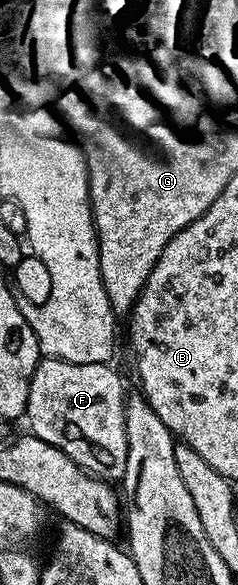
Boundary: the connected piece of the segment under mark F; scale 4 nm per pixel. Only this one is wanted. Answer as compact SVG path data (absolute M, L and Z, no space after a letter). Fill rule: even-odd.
M43 357L34 370L28 388L28 404L25 421L30 421L29 433L40 440L60 448L77 466L92 476L102 478L111 484L125 479L128 464L128 436L126 435L126 399L128 390L122 387L122 378L113 370L113 365L72 364L68 360Z

